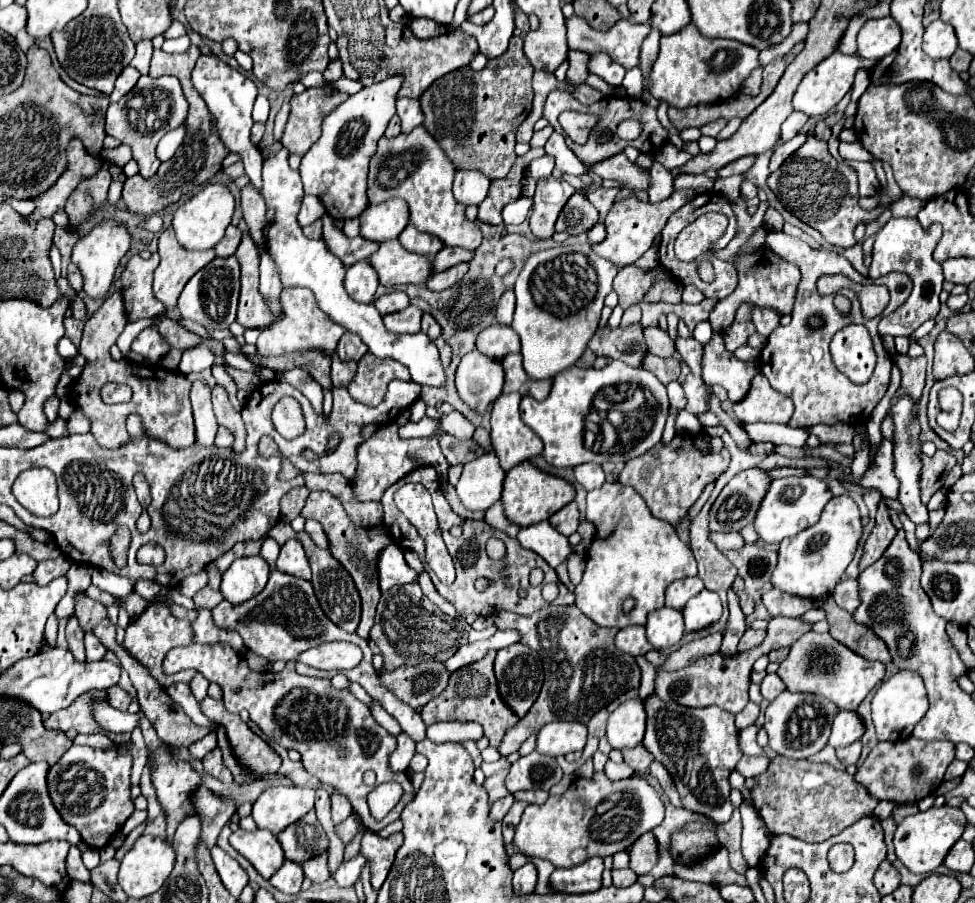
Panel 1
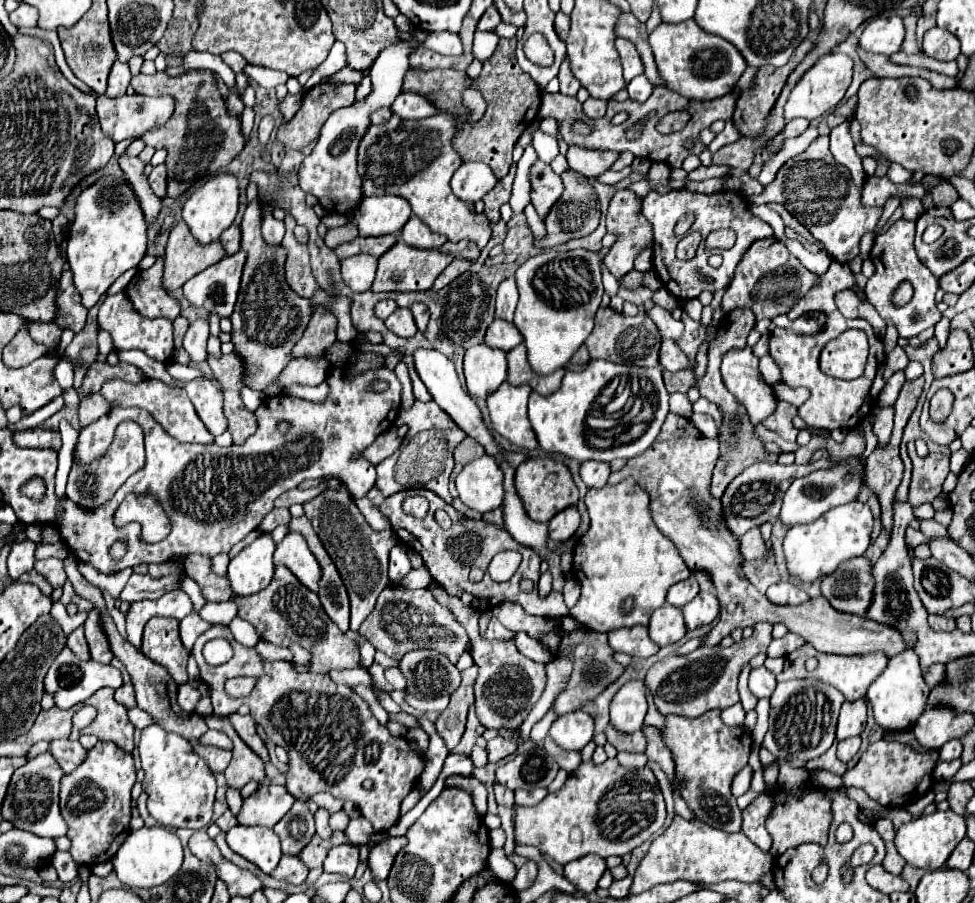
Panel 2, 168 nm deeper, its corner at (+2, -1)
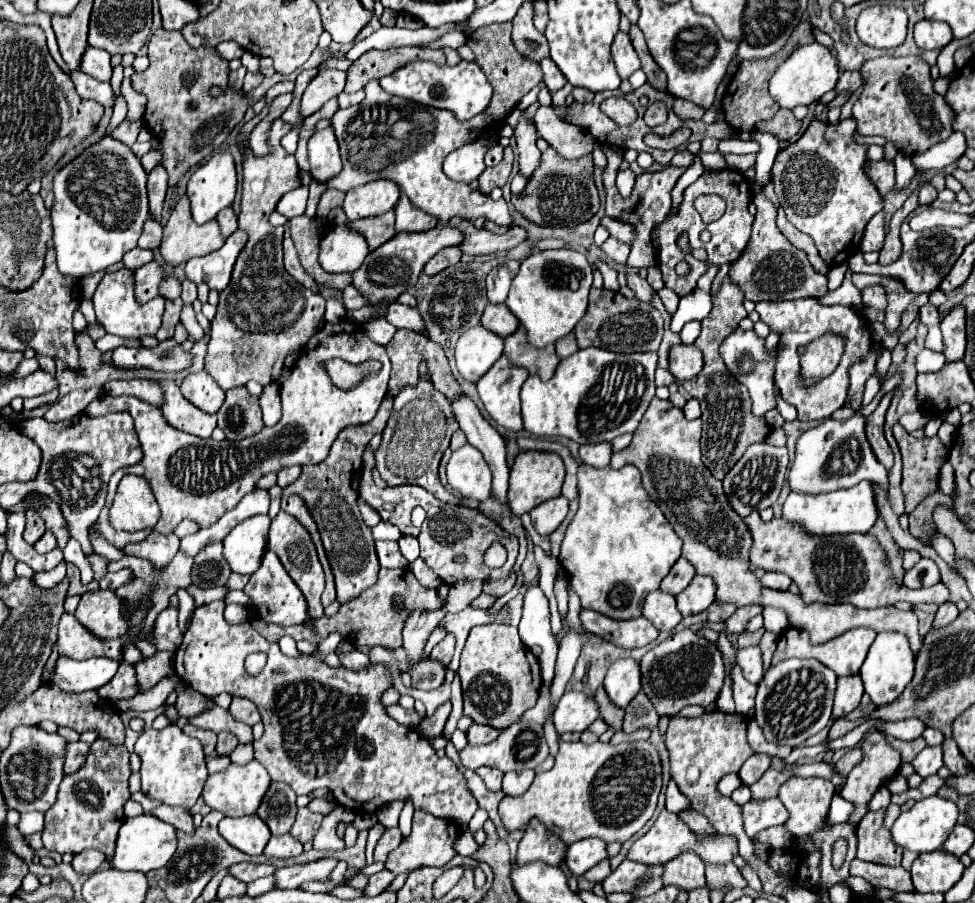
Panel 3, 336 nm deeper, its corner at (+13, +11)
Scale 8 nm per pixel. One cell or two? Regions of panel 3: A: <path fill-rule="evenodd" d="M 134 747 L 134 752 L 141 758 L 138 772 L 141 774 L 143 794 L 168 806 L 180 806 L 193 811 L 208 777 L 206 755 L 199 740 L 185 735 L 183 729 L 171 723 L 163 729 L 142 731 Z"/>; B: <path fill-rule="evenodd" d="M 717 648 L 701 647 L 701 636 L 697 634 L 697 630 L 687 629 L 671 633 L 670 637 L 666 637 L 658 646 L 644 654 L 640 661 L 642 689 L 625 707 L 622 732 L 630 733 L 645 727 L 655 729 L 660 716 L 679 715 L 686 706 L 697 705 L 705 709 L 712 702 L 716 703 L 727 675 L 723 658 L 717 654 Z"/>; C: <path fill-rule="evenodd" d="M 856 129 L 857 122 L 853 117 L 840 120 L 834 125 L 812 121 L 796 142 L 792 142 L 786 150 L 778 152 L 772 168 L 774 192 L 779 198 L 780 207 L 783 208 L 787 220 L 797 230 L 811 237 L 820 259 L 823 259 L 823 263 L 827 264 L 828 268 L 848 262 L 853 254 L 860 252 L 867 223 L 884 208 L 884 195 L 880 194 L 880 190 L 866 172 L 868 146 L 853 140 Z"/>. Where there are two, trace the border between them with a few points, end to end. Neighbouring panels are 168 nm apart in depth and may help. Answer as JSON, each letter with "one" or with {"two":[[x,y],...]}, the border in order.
{"A":"one","B":{"two":[[642,689],[654,705],[659,716]]},"C":"one"}

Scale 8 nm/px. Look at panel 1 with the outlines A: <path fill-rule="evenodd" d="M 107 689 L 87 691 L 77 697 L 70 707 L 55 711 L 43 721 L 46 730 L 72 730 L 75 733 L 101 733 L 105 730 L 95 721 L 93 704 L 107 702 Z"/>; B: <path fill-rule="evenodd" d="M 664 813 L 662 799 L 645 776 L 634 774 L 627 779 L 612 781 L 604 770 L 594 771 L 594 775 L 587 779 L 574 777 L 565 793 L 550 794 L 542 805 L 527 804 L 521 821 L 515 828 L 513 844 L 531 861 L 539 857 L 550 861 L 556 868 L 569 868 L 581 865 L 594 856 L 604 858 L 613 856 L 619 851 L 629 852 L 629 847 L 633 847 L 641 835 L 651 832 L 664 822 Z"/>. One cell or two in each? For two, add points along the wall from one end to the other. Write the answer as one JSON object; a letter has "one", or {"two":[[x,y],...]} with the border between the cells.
{"A":"one","B":"one"}

